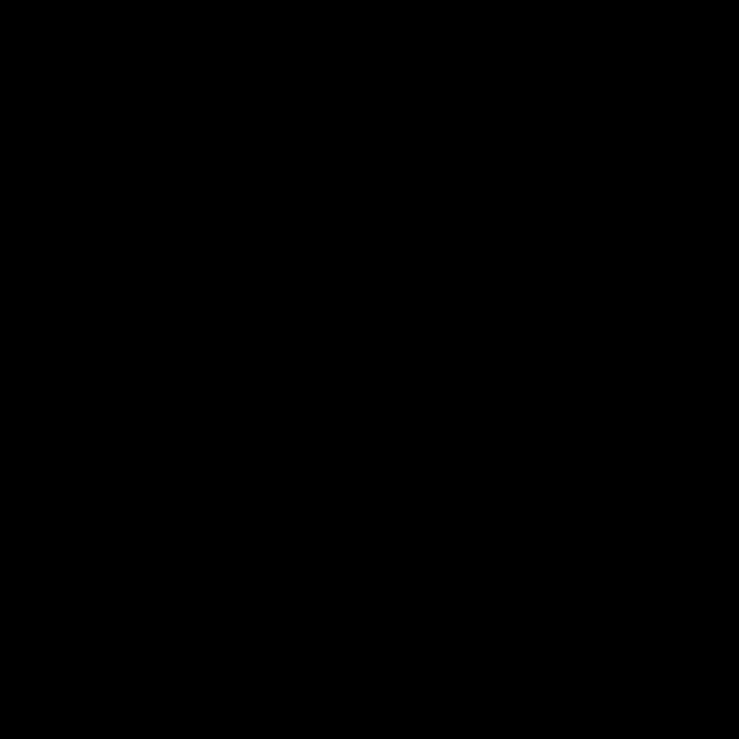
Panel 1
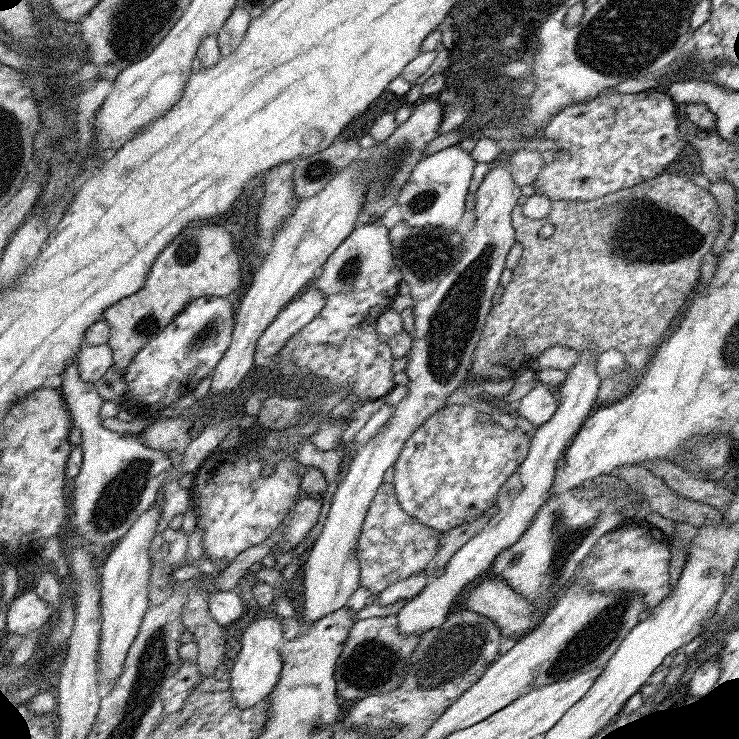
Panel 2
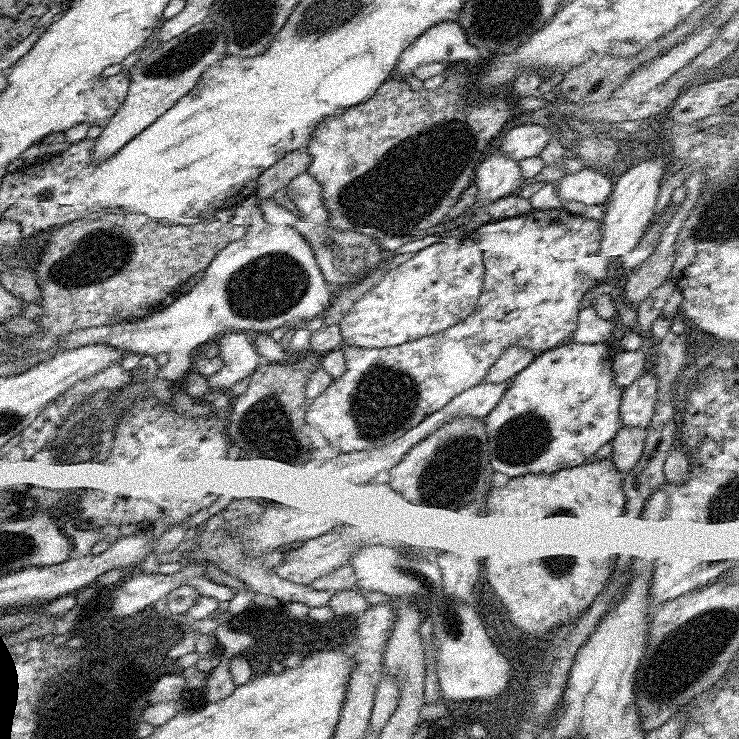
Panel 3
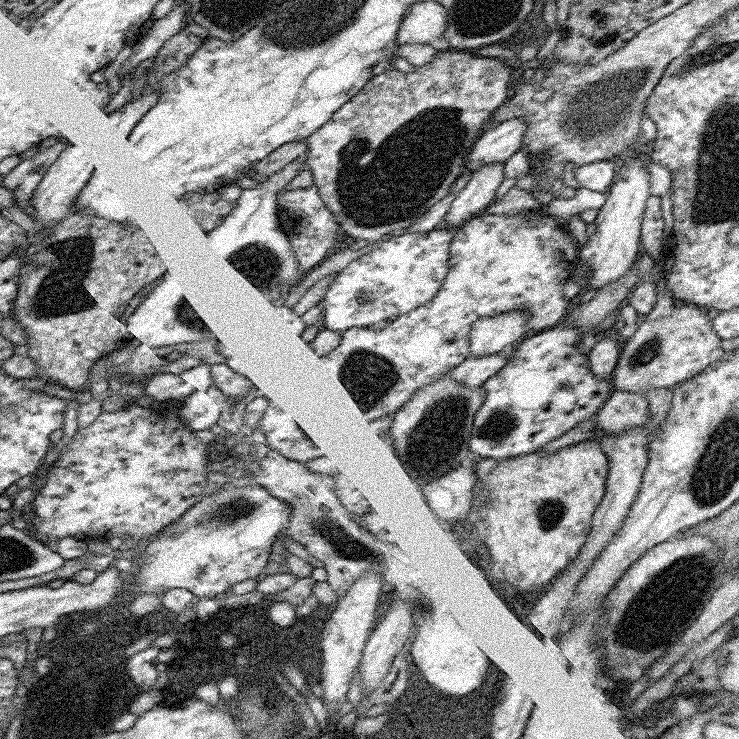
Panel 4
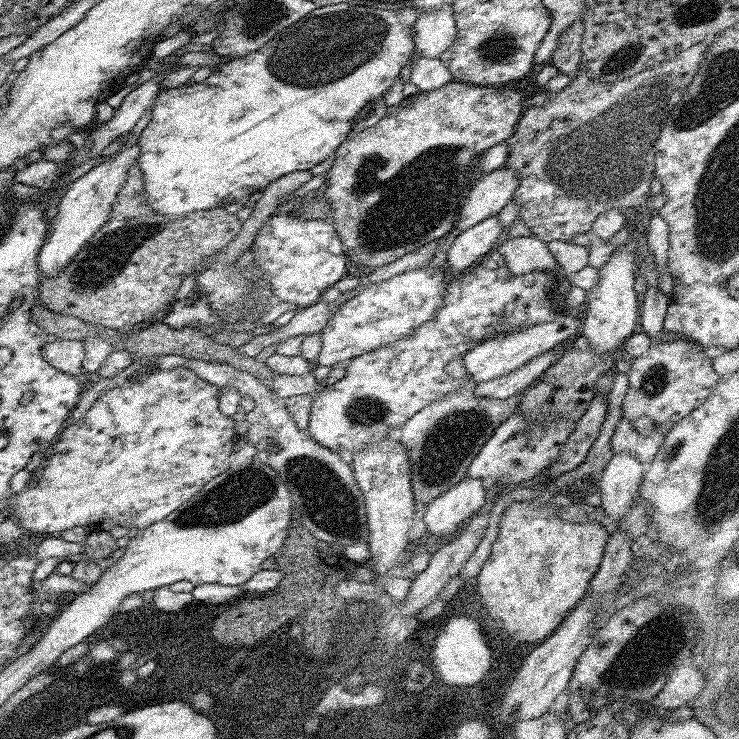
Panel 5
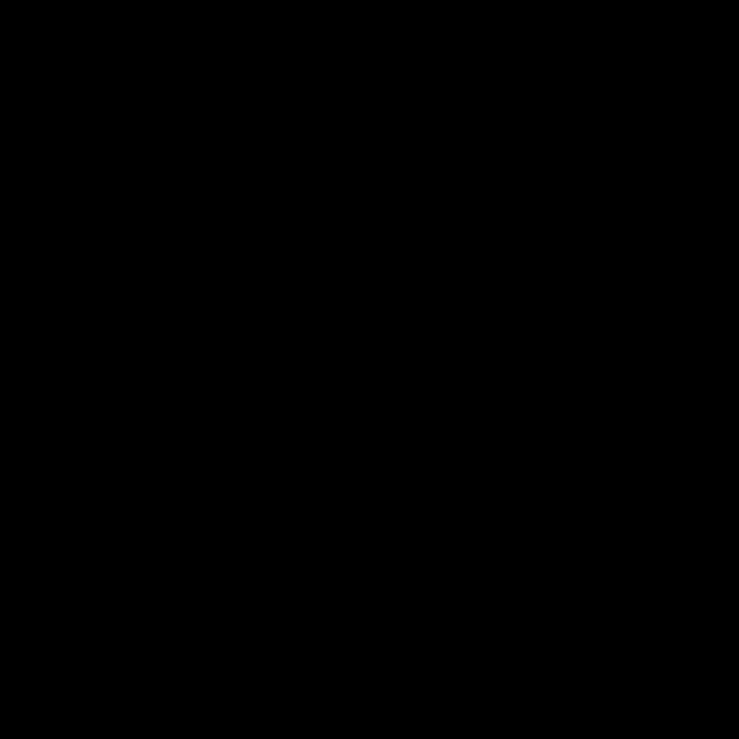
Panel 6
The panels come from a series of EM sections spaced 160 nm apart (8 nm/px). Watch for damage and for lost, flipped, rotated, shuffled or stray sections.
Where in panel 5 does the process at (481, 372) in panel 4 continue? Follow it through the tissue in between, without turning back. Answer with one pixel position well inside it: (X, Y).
(501, 388)

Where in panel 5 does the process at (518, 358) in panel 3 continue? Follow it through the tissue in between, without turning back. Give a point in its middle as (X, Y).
(503, 355)

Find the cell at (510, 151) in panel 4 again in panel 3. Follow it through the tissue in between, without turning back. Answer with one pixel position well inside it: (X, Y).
(526, 141)

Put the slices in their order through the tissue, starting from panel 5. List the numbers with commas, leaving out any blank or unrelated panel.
5, 4, 3, 2

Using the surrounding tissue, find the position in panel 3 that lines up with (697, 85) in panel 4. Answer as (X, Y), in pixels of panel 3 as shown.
(698, 118)

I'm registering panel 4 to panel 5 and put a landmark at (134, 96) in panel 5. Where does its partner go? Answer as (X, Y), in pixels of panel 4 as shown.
(121, 70)

